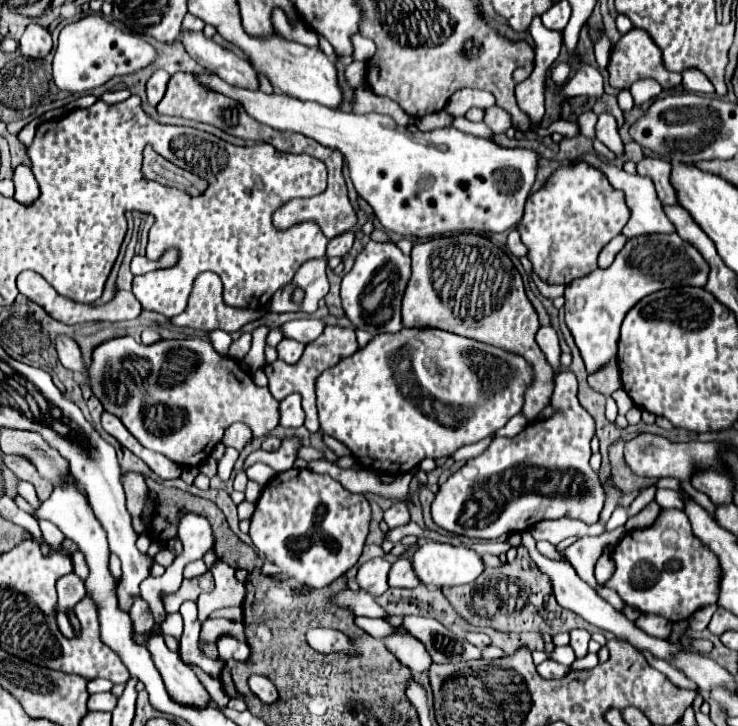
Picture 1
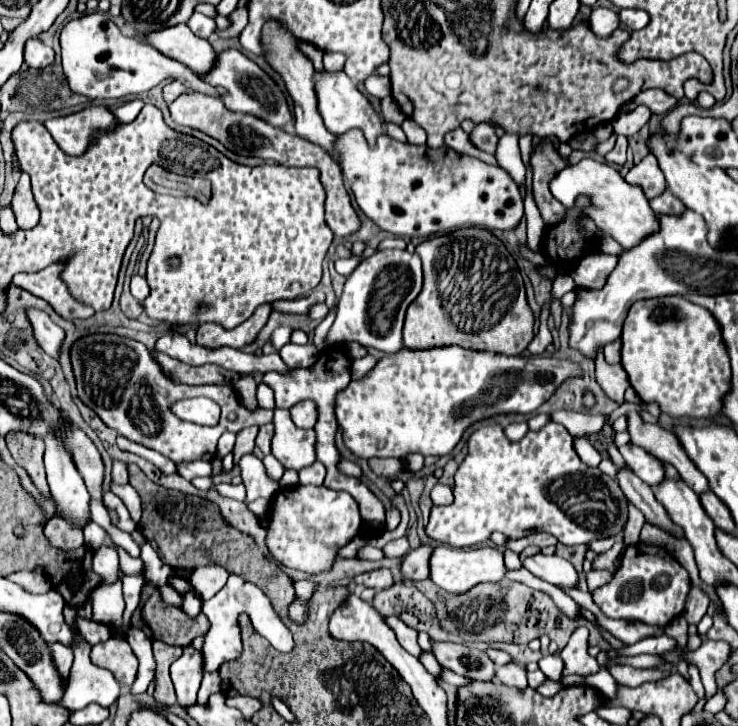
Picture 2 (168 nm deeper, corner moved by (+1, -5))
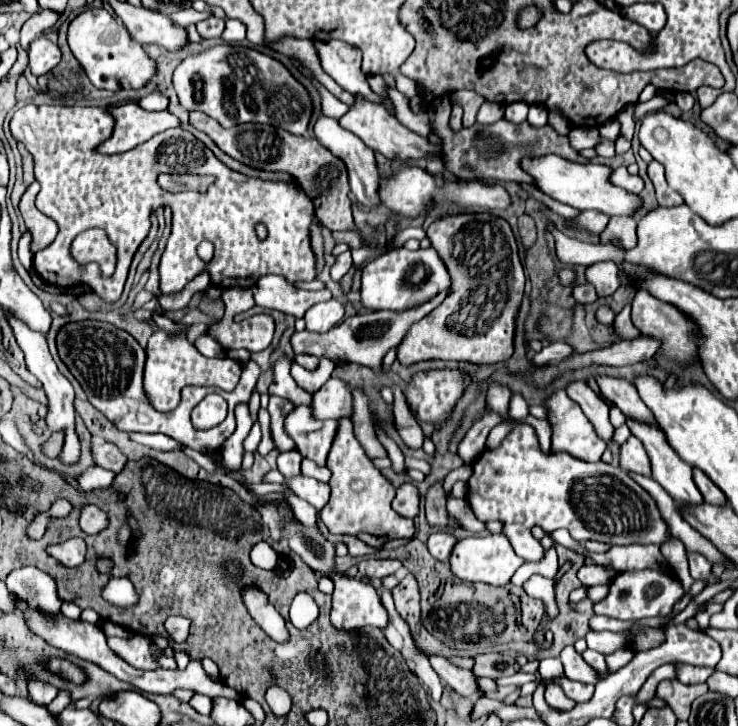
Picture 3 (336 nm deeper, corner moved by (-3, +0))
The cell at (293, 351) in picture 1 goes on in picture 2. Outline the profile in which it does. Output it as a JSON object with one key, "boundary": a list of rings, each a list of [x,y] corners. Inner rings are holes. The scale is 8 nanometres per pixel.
{"boundary":[[[285,344],[279,350],[279,354],[289,368],[309,368],[309,364],[313,364],[313,360],[317,360],[319,356],[313,344],[305,344],[305,346]]]}

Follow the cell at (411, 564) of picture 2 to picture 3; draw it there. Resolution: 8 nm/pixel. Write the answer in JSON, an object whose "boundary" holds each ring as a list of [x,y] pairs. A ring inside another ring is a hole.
{"boundary":[[[433,533],[433,535],[427,539],[427,551],[429,551],[435,559],[445,561],[445,559],[451,555],[453,543],[457,543],[453,535],[449,535],[449,533]]]}

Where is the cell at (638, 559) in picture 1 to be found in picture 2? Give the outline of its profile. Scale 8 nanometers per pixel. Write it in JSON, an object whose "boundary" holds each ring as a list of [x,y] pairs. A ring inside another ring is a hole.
{"boundary":[[[635,544],[627,546],[619,570],[613,574],[613,580],[599,588],[593,594],[593,600],[609,618],[643,622],[663,628],[683,612],[689,588],[691,580],[687,570],[671,554],[657,546]]]}

